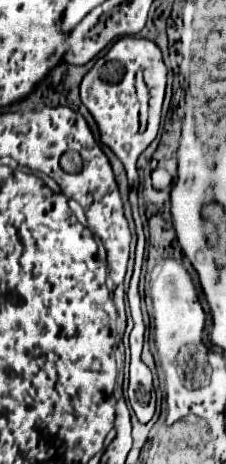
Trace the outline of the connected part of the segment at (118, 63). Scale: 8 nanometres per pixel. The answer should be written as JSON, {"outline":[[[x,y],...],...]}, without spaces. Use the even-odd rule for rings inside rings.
{"outline":[[[124,36],[102,58],[96,60],[94,68],[84,76],[80,84],[82,102],[90,110],[90,114],[94,116],[100,128],[100,142],[106,144],[122,160],[128,172],[130,204],[134,210],[134,218],[140,218],[138,216],[140,178],[136,172],[136,158],[152,144],[152,140],[158,134],[162,102],[164,102],[164,92],[166,92],[166,76],[168,76],[168,70],[162,62],[162,52],[154,42],[146,38]],[[138,72],[142,72],[144,82],[148,86],[148,94],[150,94],[150,118],[148,118],[148,128],[144,132],[140,132],[140,124],[138,124],[138,100],[136,100],[136,88],[134,88],[134,78]]]}

